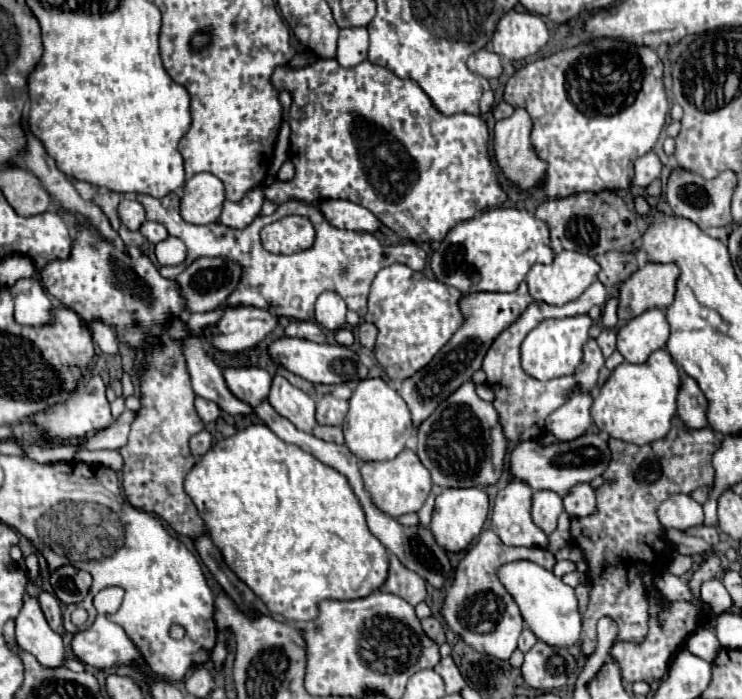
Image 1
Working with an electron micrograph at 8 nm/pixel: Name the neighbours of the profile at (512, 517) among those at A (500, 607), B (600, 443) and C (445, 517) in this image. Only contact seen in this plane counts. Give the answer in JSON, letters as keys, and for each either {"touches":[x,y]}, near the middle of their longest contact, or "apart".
{"A":{"touches":[514,545]},"B":{"touches":[524,482]},"C":{"touches":[490,509]}}

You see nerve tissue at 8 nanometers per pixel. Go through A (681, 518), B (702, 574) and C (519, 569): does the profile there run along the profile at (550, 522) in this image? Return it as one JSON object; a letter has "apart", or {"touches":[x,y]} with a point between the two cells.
{"A":"apart","B":"apart","C":"apart"}

